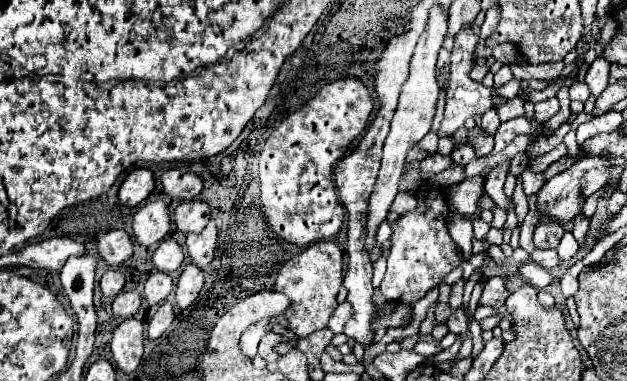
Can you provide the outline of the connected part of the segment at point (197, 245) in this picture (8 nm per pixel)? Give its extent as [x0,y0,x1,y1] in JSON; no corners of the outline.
[186,221,216,269]

